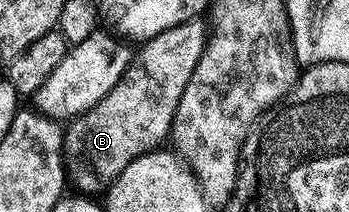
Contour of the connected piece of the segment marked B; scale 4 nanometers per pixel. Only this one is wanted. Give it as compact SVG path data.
M199 17L189 18L188 21L178 24L174 28L166 28L158 36L148 39L135 51L124 75L90 108L85 114L79 114L71 119L64 130L64 148L62 161L69 183L77 186L79 193L84 196L100 196L112 185L112 181L130 165L135 158L143 154L151 154L161 145L160 142L169 137L172 132L172 121L176 115L178 104L182 100L182 92L198 64L204 51L206 41L206 26Z

